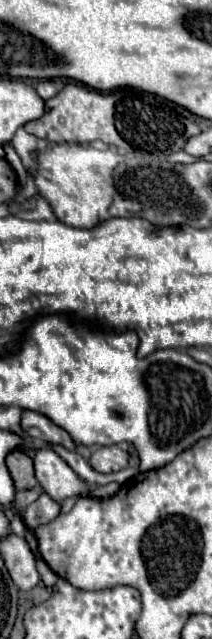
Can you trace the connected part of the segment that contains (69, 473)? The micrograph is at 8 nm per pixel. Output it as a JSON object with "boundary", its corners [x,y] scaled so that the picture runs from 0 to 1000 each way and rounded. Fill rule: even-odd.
{"boundary":[[[231,701],[175,704],[156,723],[165,723],[165,745],[184,757],[250,782],[278,782],[278,786],[307,779],[382,779],[382,776],[524,779],[561,767],[561,757],[429,764],[325,732],[325,726],[288,714],[269,714]]]}

